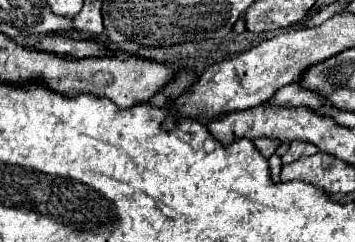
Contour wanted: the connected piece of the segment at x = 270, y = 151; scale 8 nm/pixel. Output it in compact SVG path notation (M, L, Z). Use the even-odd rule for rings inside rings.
M254 139L252 143L256 145L256 149L258 149L266 159L270 159L270 157L276 153L276 149L282 145L280 139Z

